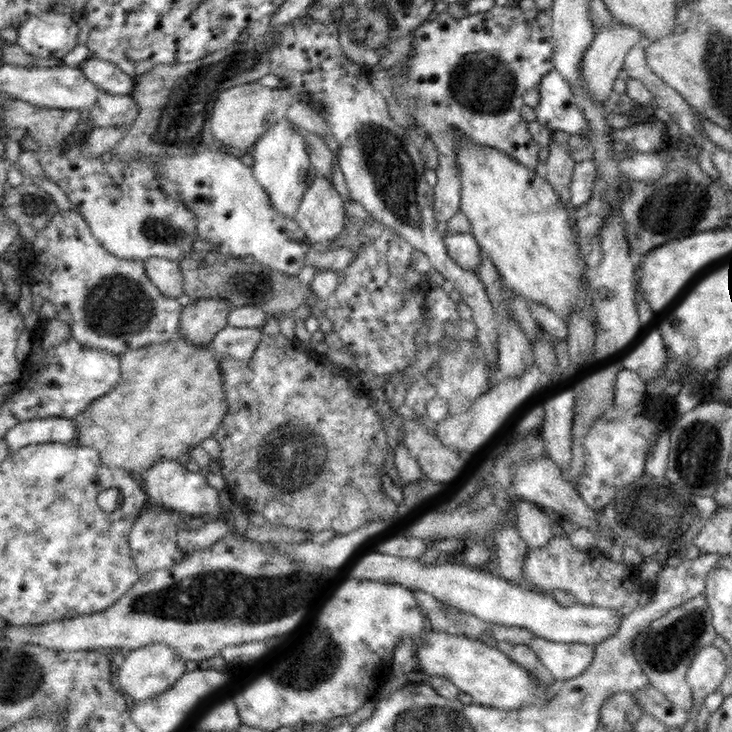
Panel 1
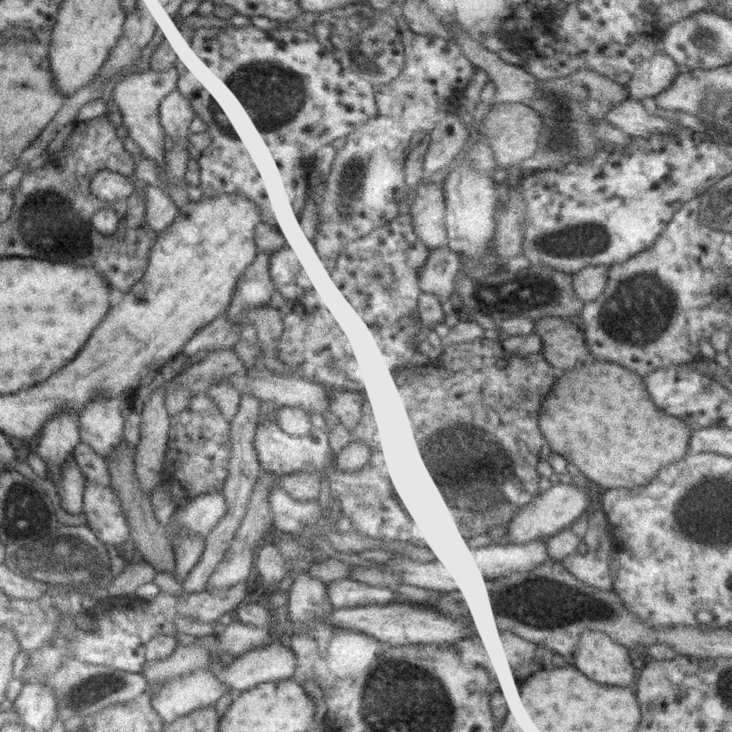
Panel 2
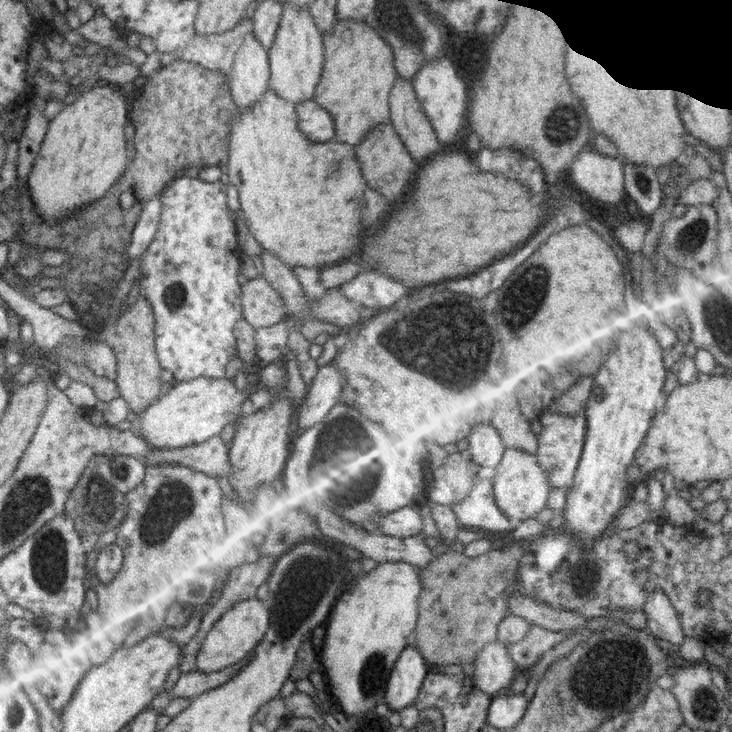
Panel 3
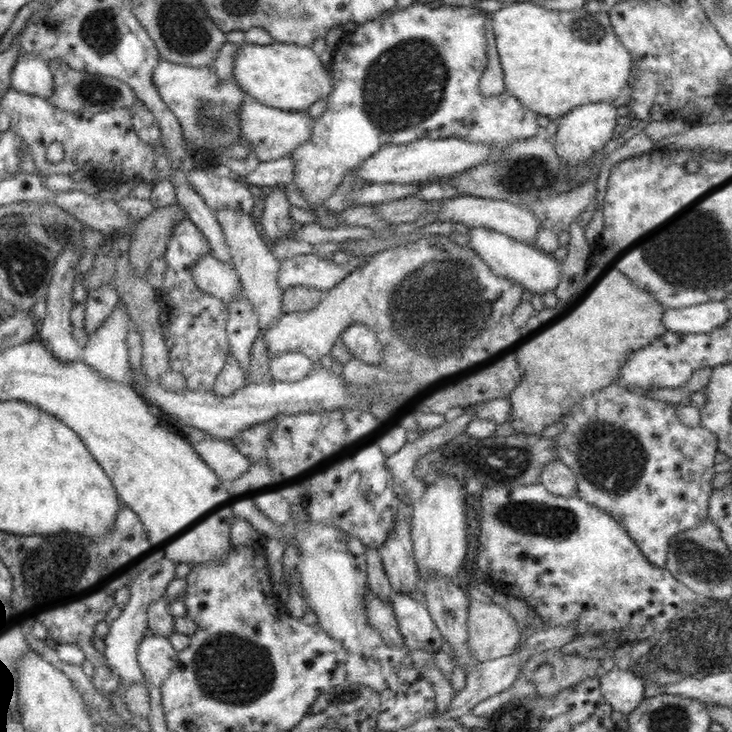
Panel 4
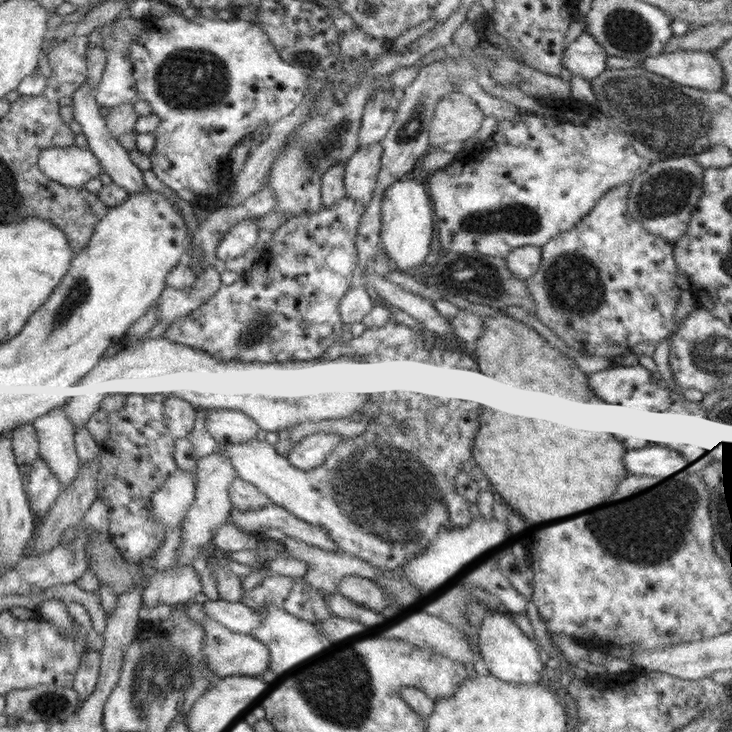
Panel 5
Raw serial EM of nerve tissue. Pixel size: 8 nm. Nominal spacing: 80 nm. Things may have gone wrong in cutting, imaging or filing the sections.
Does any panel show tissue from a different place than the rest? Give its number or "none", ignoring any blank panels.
3

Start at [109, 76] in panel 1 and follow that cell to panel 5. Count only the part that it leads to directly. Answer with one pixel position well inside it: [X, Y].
[586, 59]

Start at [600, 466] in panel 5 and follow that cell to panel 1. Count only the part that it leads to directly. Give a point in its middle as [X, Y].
[170, 397]

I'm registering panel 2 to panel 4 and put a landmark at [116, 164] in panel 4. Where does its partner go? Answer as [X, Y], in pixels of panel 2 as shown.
[127, 616]

